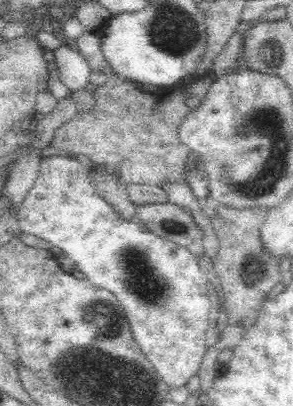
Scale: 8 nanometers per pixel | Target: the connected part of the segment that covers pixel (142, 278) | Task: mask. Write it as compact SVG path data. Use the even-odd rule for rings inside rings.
M61 155L44 157L34 186L26 192L22 204L17 208L20 233L44 238L46 242L60 246L52 248L52 252L63 252L96 286L114 292L126 312L136 344L150 360L153 369L169 390L184 388L188 380L198 374L202 356L208 350L206 330L212 304L208 298L206 276L200 270L196 256L188 248L159 238L143 229L137 221L120 219L110 204L96 192L91 176L77 159Z

